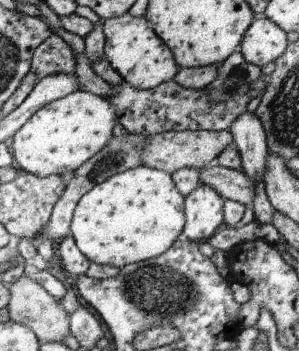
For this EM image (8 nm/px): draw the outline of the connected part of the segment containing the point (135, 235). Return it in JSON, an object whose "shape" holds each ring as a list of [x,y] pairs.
{"shape":[[[147,166],[118,173],[96,185],[78,201],[71,237],[92,263],[118,269],[162,255],[178,240],[185,225],[185,198],[167,172]]]}

